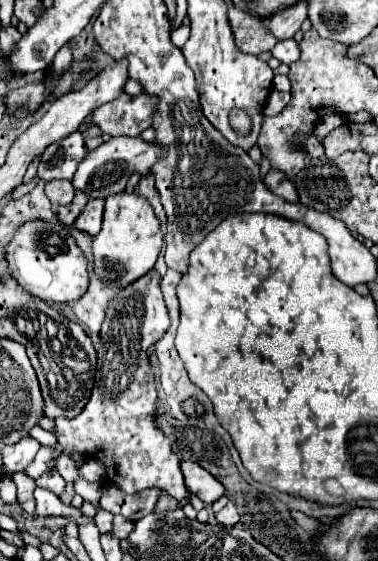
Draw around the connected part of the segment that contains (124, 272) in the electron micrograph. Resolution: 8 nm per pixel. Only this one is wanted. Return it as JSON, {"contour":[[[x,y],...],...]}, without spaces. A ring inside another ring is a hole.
{"contour":[[[135,193],[111,195],[105,199],[103,229],[93,237],[93,243],[91,243],[95,273],[103,281],[111,281],[115,287],[127,287],[153,269],[157,255],[161,251],[161,243],[163,243],[161,225],[153,215],[151,205],[143,197]],[[103,261],[109,261],[111,269],[117,269],[117,273],[107,273]]]}

